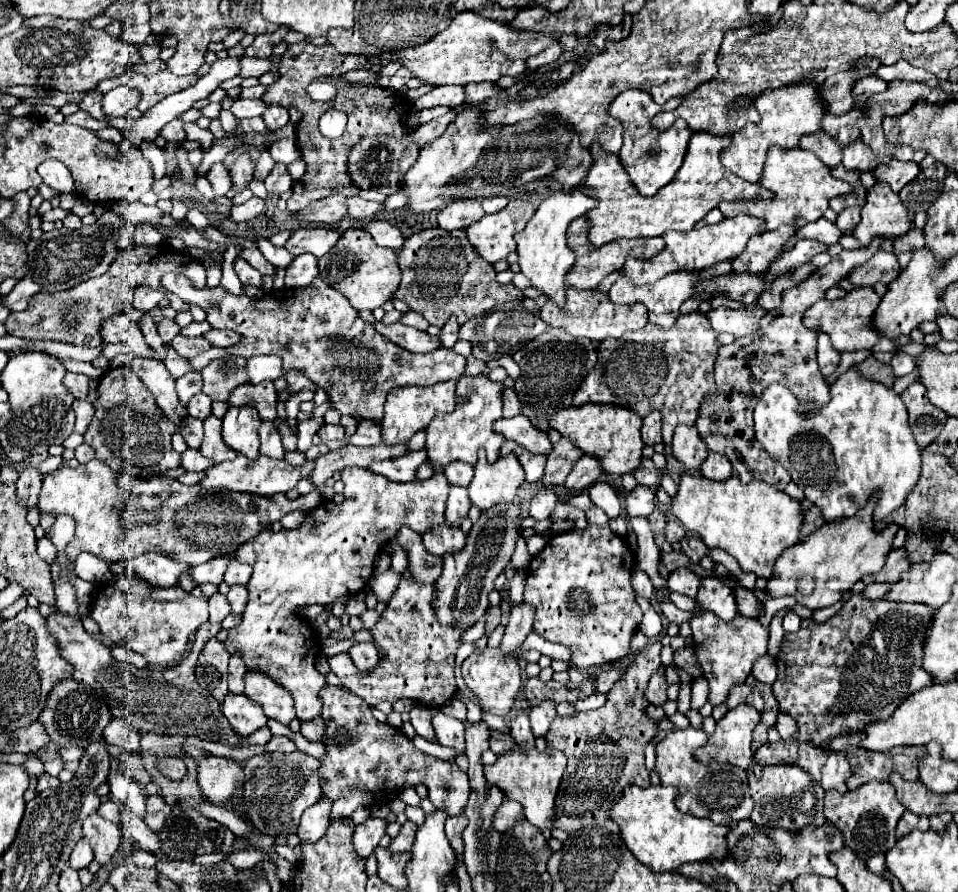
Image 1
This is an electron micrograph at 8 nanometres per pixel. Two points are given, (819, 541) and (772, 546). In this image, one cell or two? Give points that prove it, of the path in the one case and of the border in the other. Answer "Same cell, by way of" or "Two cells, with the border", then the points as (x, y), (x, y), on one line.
Two cells, with the border (768, 578), (773, 574), (777, 557), (785, 549), (798, 543)

